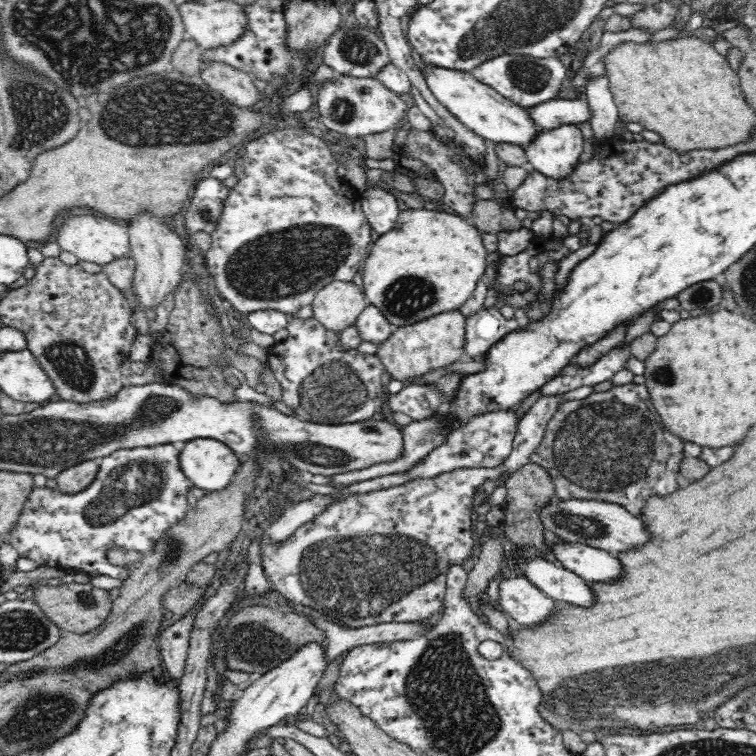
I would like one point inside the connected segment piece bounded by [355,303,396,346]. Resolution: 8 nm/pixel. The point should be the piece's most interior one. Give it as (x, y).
(373, 327)

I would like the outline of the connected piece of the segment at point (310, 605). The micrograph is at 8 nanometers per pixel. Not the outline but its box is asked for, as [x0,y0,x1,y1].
[260,394,562,628]

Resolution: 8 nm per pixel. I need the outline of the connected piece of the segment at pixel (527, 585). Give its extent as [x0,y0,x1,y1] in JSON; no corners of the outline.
[499,578,558,627]

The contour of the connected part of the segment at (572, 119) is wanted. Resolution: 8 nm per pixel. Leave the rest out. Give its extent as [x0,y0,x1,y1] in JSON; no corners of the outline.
[526,99,592,132]

